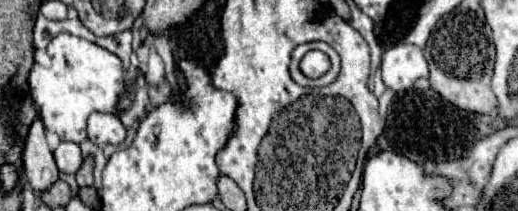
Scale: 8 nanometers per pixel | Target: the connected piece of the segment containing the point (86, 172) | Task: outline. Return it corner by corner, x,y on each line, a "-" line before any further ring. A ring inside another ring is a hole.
88,155
88,157
84,157
84,163
78,169
78,173
76,173
76,181
78,181
80,187
86,187
86,185
92,185
94,183
92,169
94,169
94,157

